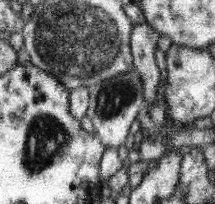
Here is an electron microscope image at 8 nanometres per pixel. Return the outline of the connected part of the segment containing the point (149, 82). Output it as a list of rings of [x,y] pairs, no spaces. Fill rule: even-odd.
[[[148,23],[133,24],[130,38],[133,65],[143,82],[145,102],[152,104],[150,109],[156,102],[156,94],[158,94],[156,90],[160,84],[160,69],[158,69],[154,58],[159,38],[160,34],[153,30]]]

